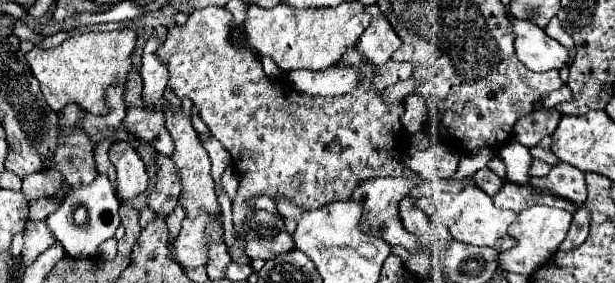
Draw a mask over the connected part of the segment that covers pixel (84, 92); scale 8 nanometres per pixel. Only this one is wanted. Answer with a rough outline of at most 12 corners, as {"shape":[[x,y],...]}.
{"shape":[[133,29],[77,33],[25,57],[53,111],[107,115]]}

